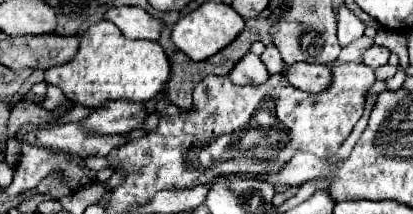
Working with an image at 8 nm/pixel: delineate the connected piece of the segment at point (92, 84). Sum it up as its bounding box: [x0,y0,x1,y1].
[45,20,169,108]

